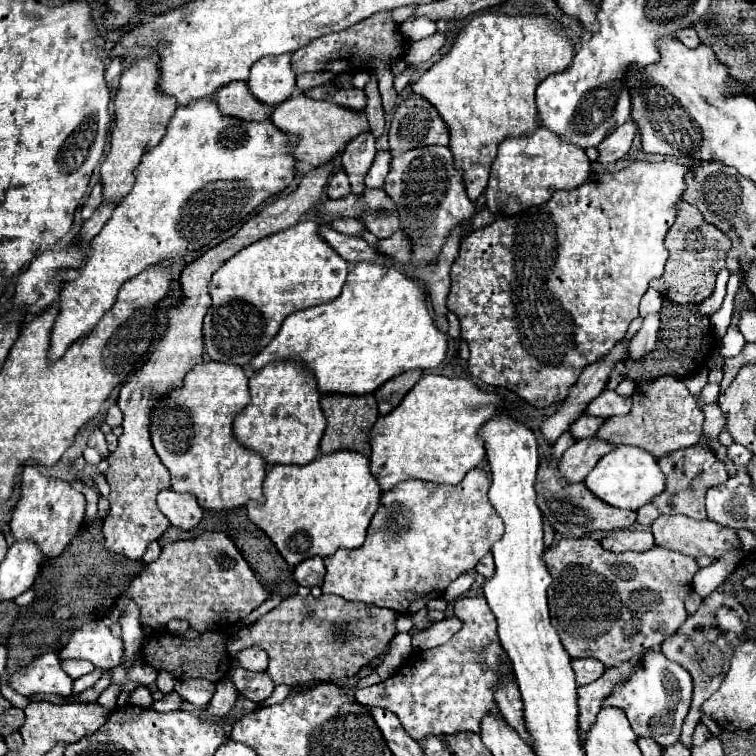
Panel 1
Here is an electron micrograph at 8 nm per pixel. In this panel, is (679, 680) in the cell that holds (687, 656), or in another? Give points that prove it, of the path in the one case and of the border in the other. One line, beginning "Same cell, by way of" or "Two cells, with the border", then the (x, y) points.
Two cells, with the border (660, 649), (670, 661), (679, 663), (692, 676), (693, 697), (688, 716), (683, 722), (679, 742)

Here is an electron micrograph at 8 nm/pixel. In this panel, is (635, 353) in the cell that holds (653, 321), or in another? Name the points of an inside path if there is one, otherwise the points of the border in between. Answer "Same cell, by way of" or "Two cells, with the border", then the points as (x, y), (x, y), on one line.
Same cell, by way of (642, 337)

